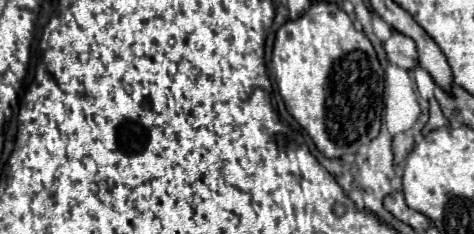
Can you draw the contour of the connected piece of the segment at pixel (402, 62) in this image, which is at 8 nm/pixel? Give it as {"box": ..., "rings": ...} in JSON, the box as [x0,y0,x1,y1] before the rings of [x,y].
{"box":[384,32,418,70],"rings":[[[392,32],[392,36],[384,42],[384,50],[386,50],[390,64],[394,66],[400,66],[404,70],[414,70],[418,66],[418,54],[416,54],[414,40],[400,32]]]}

